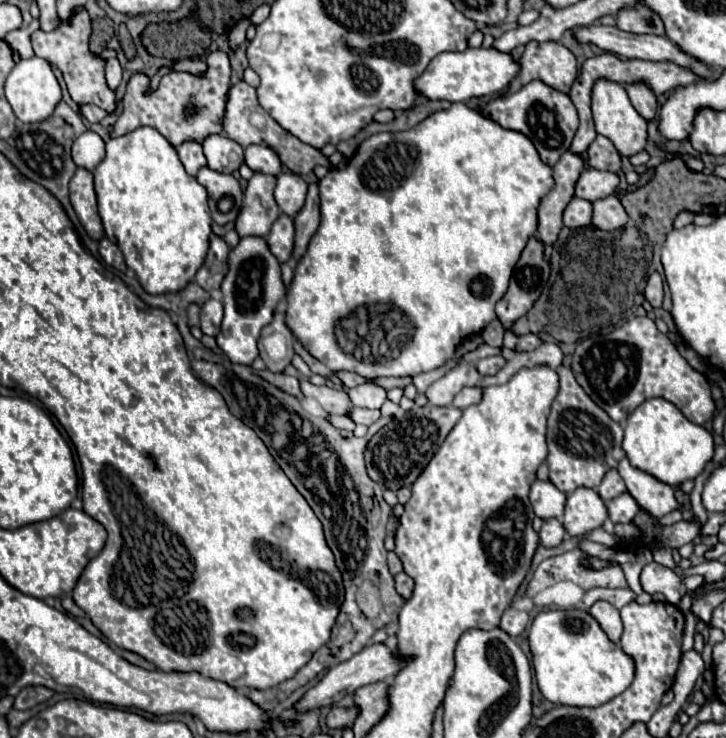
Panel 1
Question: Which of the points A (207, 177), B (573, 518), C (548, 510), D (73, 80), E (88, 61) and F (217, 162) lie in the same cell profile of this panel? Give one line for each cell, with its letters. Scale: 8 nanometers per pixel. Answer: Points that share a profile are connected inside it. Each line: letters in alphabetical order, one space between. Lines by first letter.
A
B
C
D E
F

